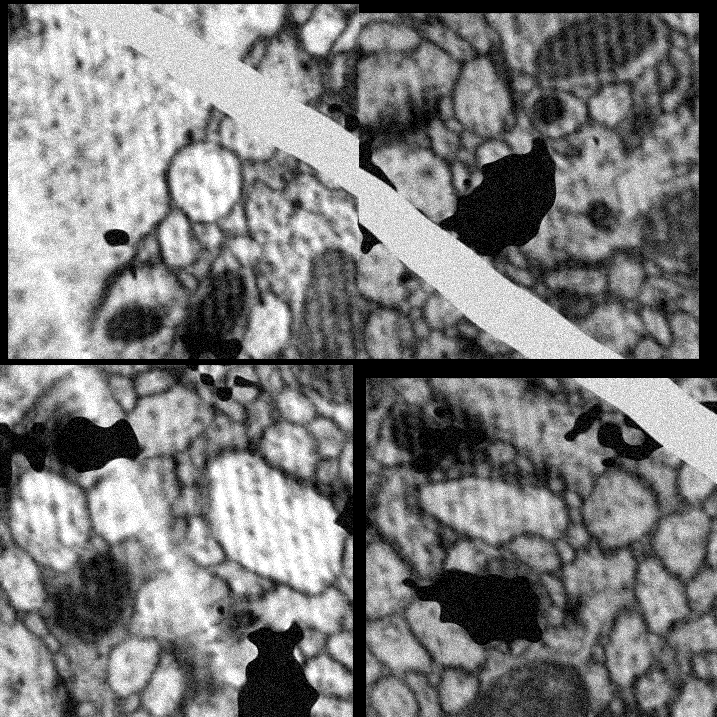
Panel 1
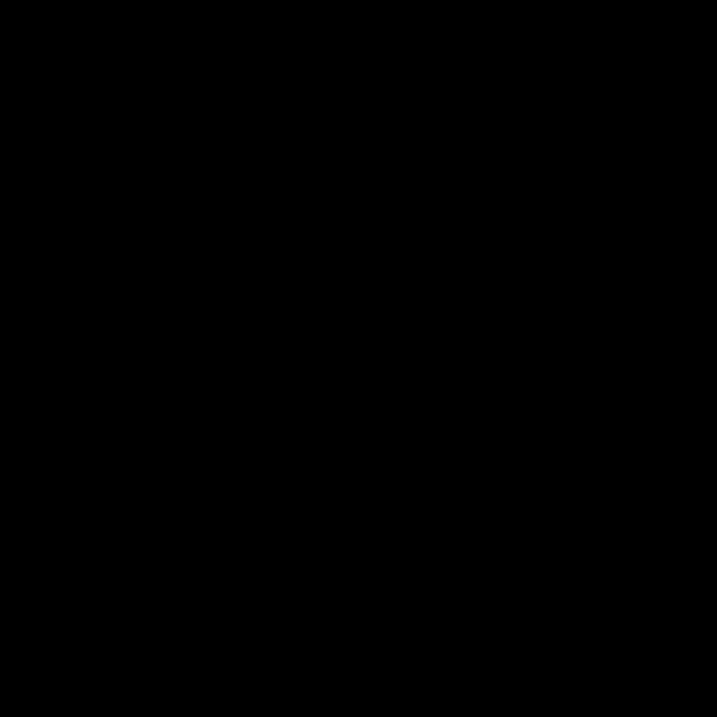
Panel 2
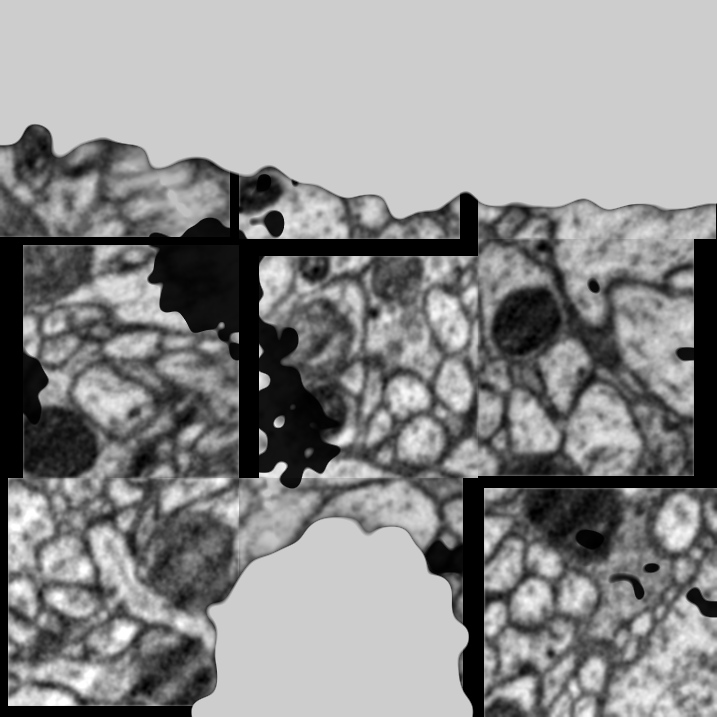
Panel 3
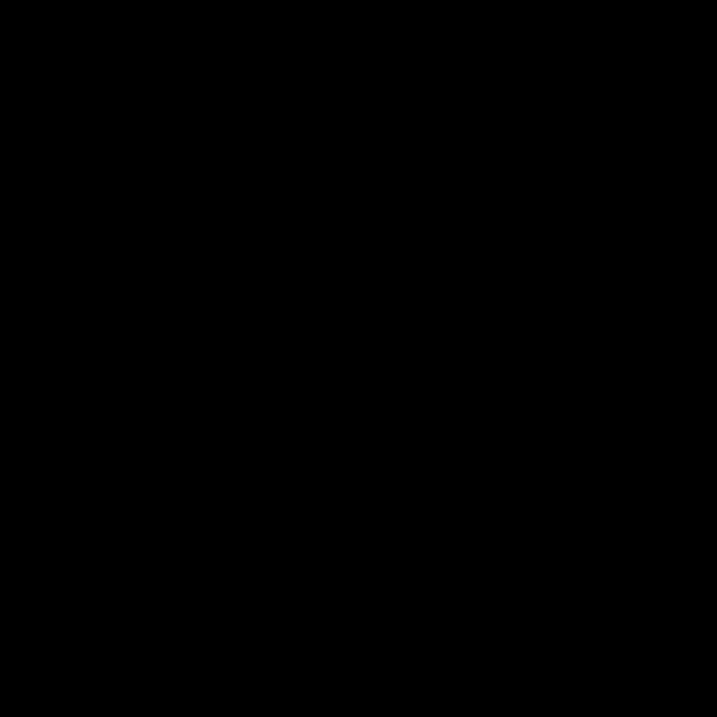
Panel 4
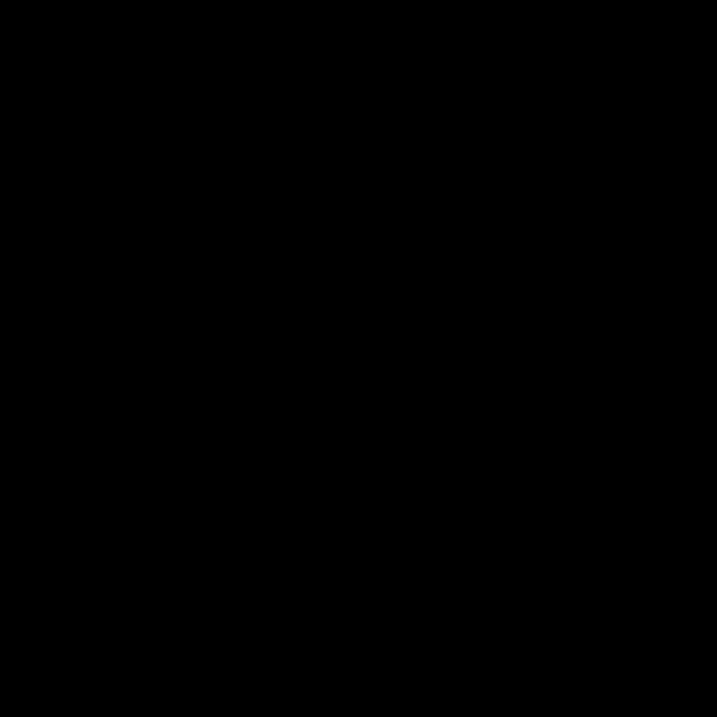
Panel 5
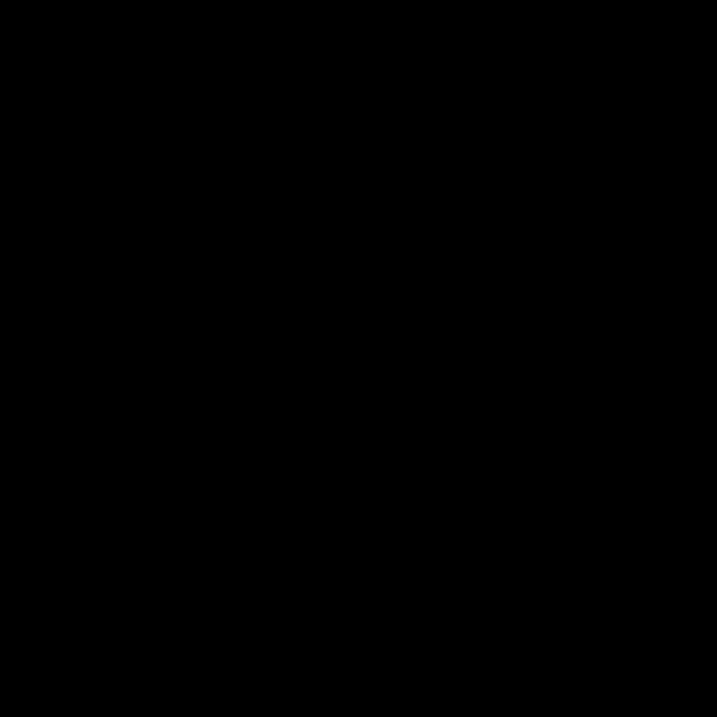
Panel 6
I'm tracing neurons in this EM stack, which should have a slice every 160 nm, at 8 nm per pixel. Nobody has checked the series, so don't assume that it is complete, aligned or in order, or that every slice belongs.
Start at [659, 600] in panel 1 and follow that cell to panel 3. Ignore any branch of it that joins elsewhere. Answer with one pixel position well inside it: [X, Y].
[23, 515]

